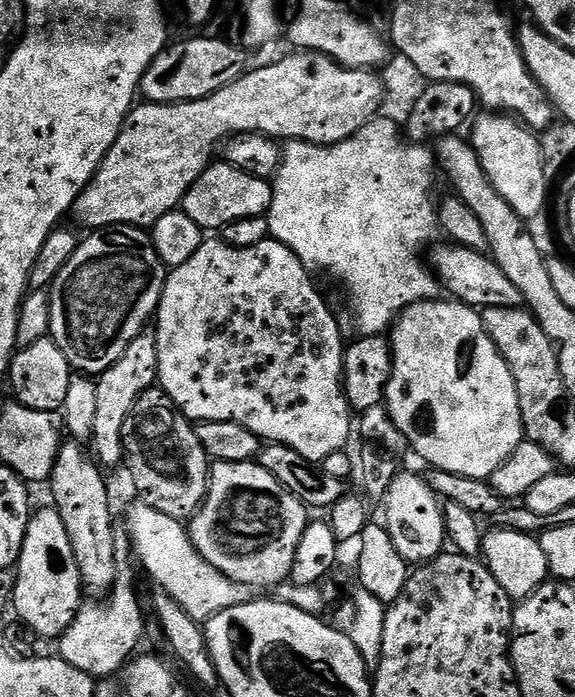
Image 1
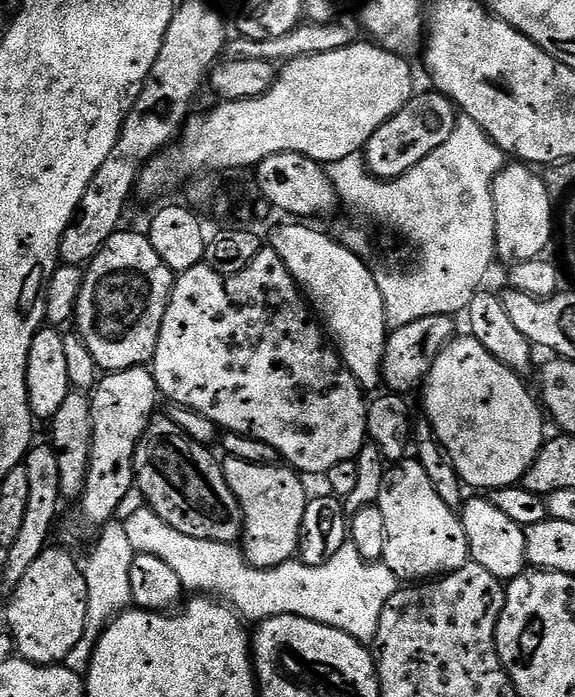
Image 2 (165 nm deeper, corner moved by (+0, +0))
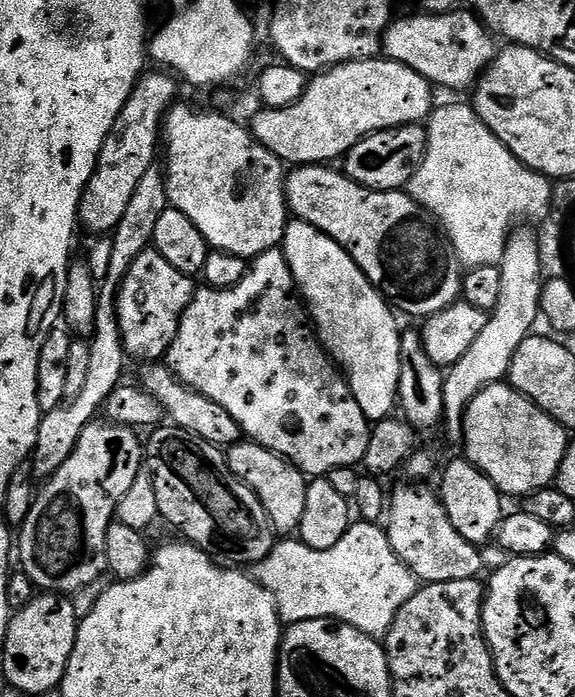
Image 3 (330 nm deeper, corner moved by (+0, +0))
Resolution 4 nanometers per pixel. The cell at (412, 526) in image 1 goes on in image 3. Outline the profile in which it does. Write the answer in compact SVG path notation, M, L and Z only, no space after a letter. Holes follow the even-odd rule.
M402 486L391 495L388 504L386 531L391 548L410 566L421 583L461 581L477 579L484 564L479 547L466 542L450 522L437 493L424 486Z

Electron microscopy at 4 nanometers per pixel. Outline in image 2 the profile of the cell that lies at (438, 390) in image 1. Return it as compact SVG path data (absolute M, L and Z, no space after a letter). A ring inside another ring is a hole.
M470 334L463 335L449 340L448 345L434 358L422 381L424 412L432 423L431 435L439 440L440 447L452 459L456 473L469 489L472 487L476 488L472 490L491 490L519 484L544 445L545 413L537 397L528 393L527 386L520 381L523 379L517 373L498 362L498 358L494 358L490 350L482 346L482 342L478 342Z

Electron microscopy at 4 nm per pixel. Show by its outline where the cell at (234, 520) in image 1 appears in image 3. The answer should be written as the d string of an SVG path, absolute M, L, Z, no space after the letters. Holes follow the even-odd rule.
M247 438L227 449L226 455L230 470L246 486L250 486L250 490L254 490L277 533L295 533L302 522L302 510L306 510L306 490L309 481L305 473L295 464L288 463L277 452L271 452L270 449L263 448L261 444Z

